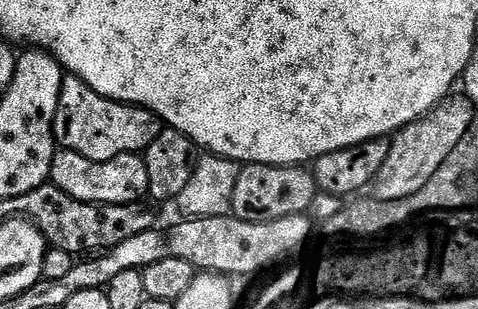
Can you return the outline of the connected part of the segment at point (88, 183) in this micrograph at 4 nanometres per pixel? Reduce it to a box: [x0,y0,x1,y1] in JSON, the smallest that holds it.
[51,149,150,204]

